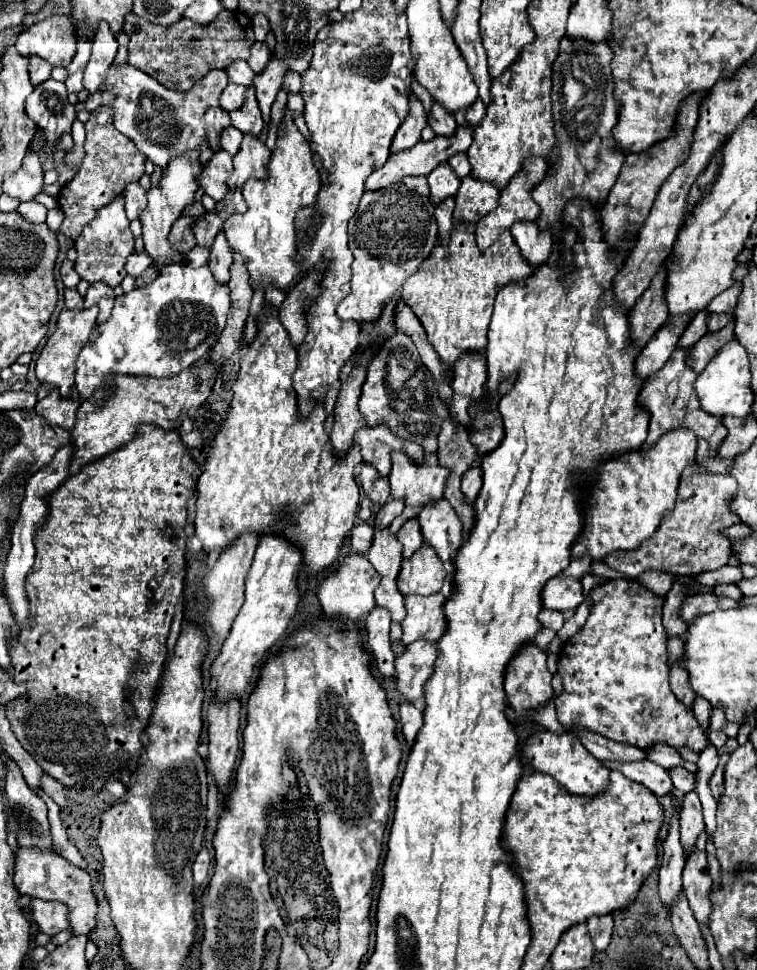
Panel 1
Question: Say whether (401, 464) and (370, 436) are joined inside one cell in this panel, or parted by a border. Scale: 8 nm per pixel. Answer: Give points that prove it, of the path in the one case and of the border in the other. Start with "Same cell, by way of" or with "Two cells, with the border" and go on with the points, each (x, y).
Two cells, with the border (389, 476), (391, 473), (391, 454), (393, 450), (402, 450), (408, 457), (415, 459), (417, 462), (421, 462), (425, 452)

